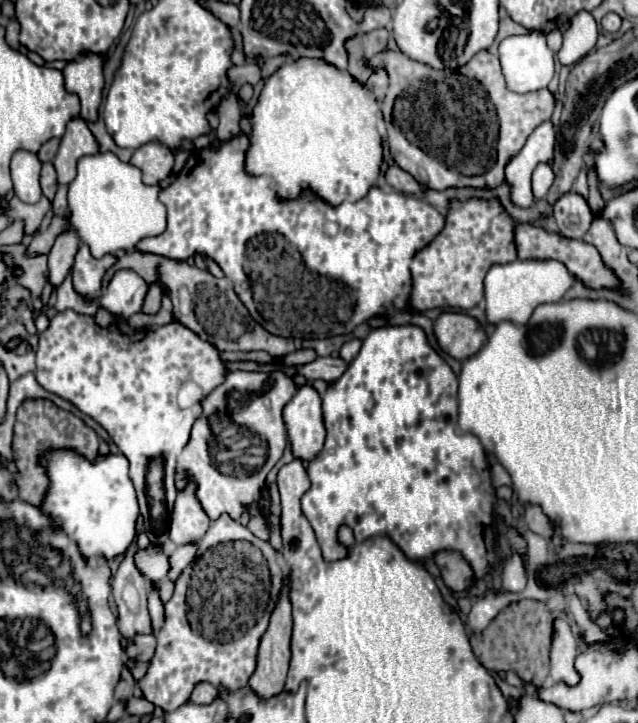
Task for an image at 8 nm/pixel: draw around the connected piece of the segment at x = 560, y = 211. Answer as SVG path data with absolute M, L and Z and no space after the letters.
M568 192L554 204L554 220L562 236L566 238L582 238L586 228L590 228L590 220L594 218L588 202L576 192Z

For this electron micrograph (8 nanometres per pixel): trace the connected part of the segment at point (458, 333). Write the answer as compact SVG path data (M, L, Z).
M442 312L434 320L434 334L440 348L458 360L472 356L486 342L482 326L474 318L458 312Z

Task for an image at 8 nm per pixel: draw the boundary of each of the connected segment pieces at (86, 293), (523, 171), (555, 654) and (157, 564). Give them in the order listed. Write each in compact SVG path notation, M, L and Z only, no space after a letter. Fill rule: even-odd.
M80 242L80 248L74 256L74 266L72 266L72 284L74 290L84 296L88 302L98 300L102 296L102 278L104 274L116 264L116 256L104 256L104 258L94 258L86 244Z
M542 122L528 136L524 148L512 156L506 166L506 182L510 184L512 202L520 208L530 208L530 200L534 200L532 192L532 170L538 162L548 162L554 156L554 126L552 122Z
M558 618L554 622L554 640L550 654L550 678L554 682L564 682L568 686L576 686L580 682L580 674L574 668L578 652L578 638L572 634L568 620Z
M146 548L146 550L138 550L138 568L142 568L142 574L158 584L170 570L168 564L168 556L164 552L154 552L154 548Z

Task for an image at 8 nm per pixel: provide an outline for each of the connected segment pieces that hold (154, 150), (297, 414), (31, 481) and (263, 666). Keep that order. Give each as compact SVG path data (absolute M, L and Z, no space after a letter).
M150 142L132 154L130 164L138 166L142 170L142 180L146 184L158 184L172 172L174 154L172 154L172 150L164 148L162 144Z
M304 384L284 408L288 440L294 456L312 460L324 444L326 428L322 418L322 400L314 386Z
M24 400L16 414L14 424L14 438L12 438L12 454L16 464L16 486L18 486L18 498L22 502L28 502L32 506L38 506L42 496L46 494L46 470L38 464L38 452L42 448L78 448L84 456L96 456L98 454L100 438L96 430L92 430L82 418L58 408L50 400Z
M284 576L282 590L278 596L278 604L270 616L268 630L264 632L258 648L258 658L256 658L256 672L250 676L250 686L258 696L276 696L278 692L284 690L286 674L288 674L288 664L290 664L290 636L292 636L292 606L290 606L290 596L288 596L288 576Z

